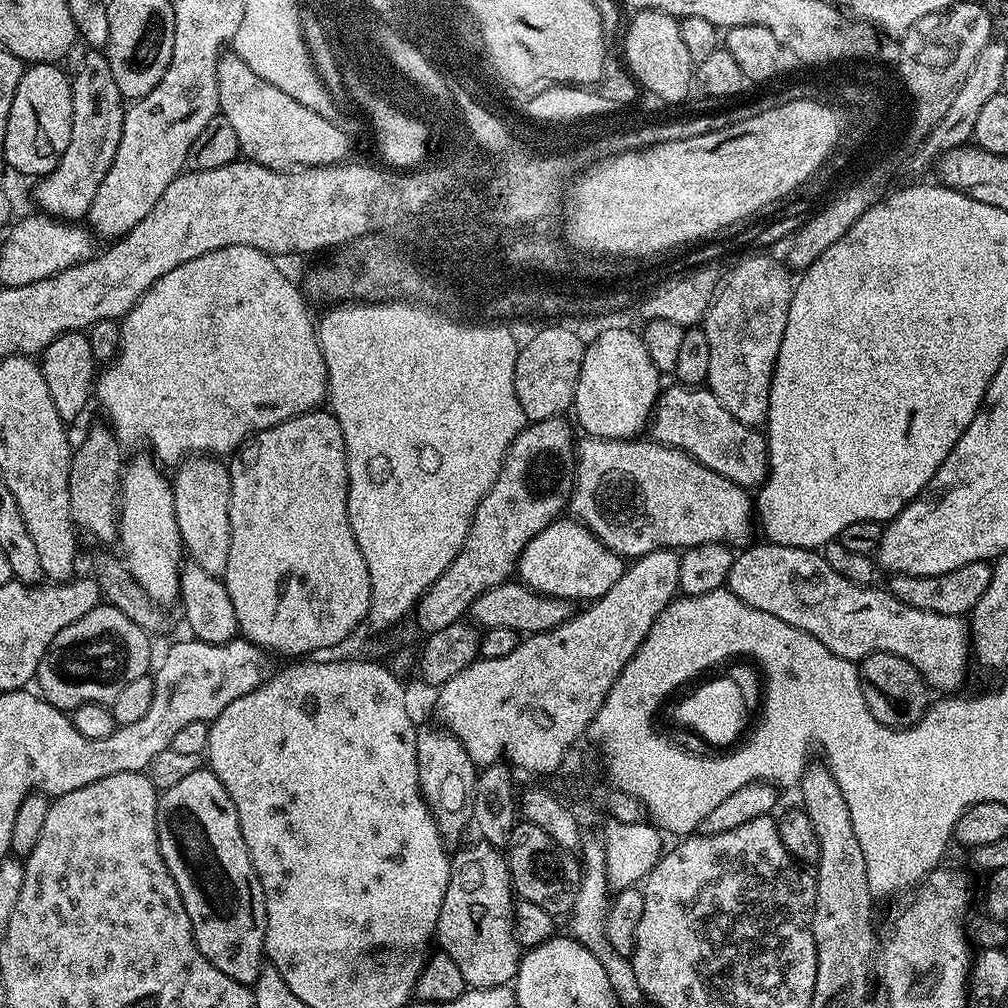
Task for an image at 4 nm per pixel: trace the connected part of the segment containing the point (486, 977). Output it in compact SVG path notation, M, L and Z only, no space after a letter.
M477 842L469 848L461 847L460 853L451 857L452 869L446 886L446 898L442 898L442 910L438 914L435 939L440 940L439 951L446 953L462 970L462 978L468 988L493 988L511 985L516 979L522 949L512 933L514 889L505 853L488 843Z

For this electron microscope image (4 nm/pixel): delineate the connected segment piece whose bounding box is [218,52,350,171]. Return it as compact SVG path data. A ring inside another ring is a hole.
M235 52L220 57L218 92L219 113L233 127L245 159L276 171L291 171L302 167L331 167L349 157L350 142L334 121L258 78Z

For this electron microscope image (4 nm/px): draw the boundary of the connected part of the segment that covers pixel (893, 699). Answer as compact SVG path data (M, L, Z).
M875 652L859 661L858 667L862 698L866 698L866 706L879 724L884 724L887 728L909 728L924 717L930 707L930 689L922 674L918 674L918 670L914 670L906 658Z

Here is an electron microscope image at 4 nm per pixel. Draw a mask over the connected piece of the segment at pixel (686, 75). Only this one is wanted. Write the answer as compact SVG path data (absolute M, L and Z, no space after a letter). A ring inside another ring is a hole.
M640 10L624 32L622 60L630 75L641 89L652 96L676 104L694 88L694 65L686 46L682 43L680 20L665 12Z

